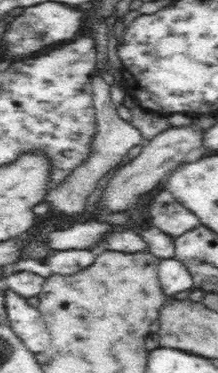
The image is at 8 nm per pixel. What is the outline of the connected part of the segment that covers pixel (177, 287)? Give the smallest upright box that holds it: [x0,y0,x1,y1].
[158,257,194,298]

